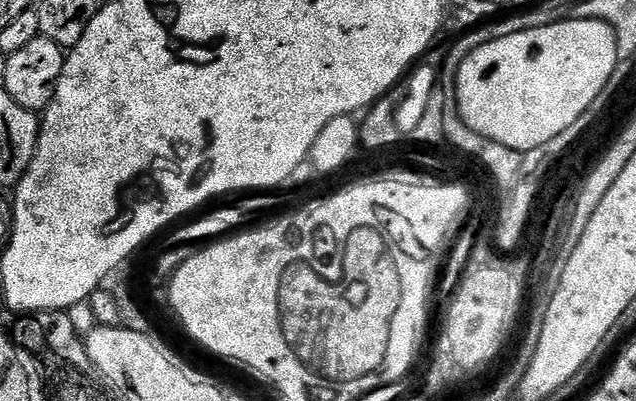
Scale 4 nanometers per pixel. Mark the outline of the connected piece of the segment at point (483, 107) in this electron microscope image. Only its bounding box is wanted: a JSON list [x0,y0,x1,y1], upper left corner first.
[455,18,618,154]

